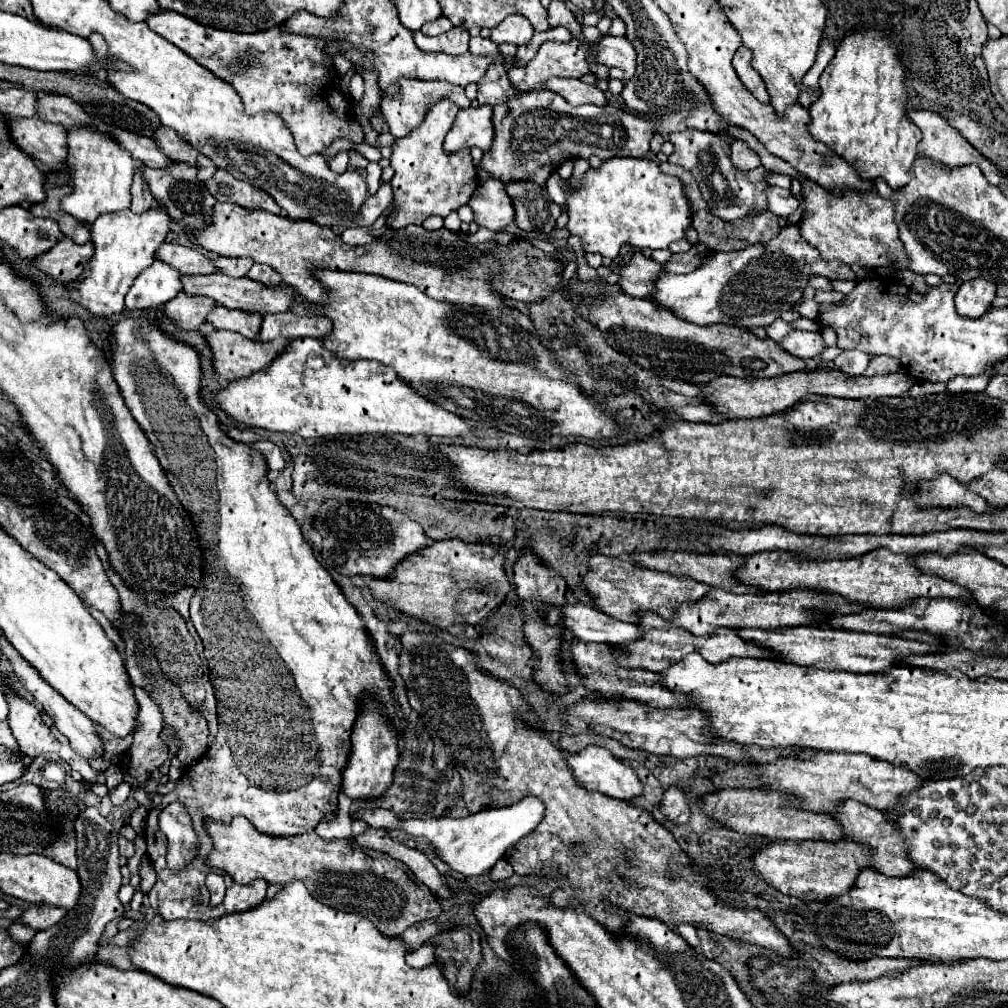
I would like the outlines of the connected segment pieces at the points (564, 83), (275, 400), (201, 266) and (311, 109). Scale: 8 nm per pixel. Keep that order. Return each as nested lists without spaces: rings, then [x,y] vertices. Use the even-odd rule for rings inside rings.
[[[553,77],[549,79],[541,89],[549,89],[559,93],[563,99],[567,99],[571,105],[583,105],[583,103],[593,103],[593,105],[607,105],[607,97],[603,91],[599,91],[595,85],[587,85],[581,79],[563,79],[563,77]]]
[[[293,339],[287,349],[265,369],[243,381],[229,383],[215,395],[221,409],[235,421],[269,431],[287,431],[301,437],[325,435],[363,435],[363,433],[401,433],[401,435],[435,435],[435,437],[469,437],[477,439],[473,425],[457,413],[443,409],[431,399],[415,393],[389,365],[377,361],[347,361],[335,357],[319,339]]]
[[[163,243],[157,249],[155,257],[169,263],[183,275],[211,275],[211,273],[219,271],[203,253],[199,253],[191,247],[175,245],[175,243]]]
[[[167,9],[151,13],[147,25],[217,77],[231,83],[243,99],[245,113],[279,113],[291,129],[301,155],[323,153],[337,137],[351,139],[357,145],[363,143],[363,131],[351,113],[351,101],[339,87],[339,73],[319,41],[299,35],[289,37],[283,27],[263,33],[219,31]]]

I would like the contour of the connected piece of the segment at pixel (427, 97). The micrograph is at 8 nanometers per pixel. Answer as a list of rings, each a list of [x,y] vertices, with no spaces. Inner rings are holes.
[[[401,79],[399,81],[401,85],[401,91],[395,95],[395,97],[383,97],[381,99],[381,111],[389,123],[389,131],[395,135],[395,137],[405,137],[409,135],[413,129],[417,129],[421,123],[423,123],[423,115],[427,115],[427,109],[431,105],[435,105],[435,101],[441,101],[441,99],[449,99],[453,101],[459,109],[467,109],[471,105],[471,101],[467,99],[463,87],[459,85],[451,85],[451,83],[445,83],[445,81],[417,81],[417,79]]]

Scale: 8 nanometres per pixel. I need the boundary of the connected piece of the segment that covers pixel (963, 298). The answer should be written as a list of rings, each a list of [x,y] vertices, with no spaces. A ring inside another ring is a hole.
[[[971,279],[963,283],[955,295],[955,307],[959,315],[965,317],[981,317],[995,297],[995,285],[985,279]]]

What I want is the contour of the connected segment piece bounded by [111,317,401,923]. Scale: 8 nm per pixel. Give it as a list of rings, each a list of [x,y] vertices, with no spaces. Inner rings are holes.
[[[141,317],[135,325],[125,325],[125,319],[117,321],[111,335],[113,375],[121,395],[131,415],[149,437],[175,495],[193,517],[205,553],[205,577],[191,601],[191,621],[205,645],[209,679],[215,689],[219,715],[219,731],[205,757],[187,767],[177,787],[163,797],[167,801],[181,801],[189,807],[203,849],[187,873],[171,873],[165,863],[167,841],[158,825],[164,804],[151,810],[158,812],[149,813],[144,835],[157,881],[147,893],[147,899],[153,911],[167,921],[197,919],[213,923],[225,915],[255,909],[263,903],[267,887],[239,887],[221,869],[207,865],[207,855],[213,845],[211,838],[207,837],[205,819],[231,821],[233,817],[243,815],[255,829],[269,831],[271,837],[311,833],[327,813],[337,809],[341,771],[351,751],[349,737],[361,697],[365,693],[375,695],[383,705],[387,705],[387,713],[399,731],[401,725],[389,695],[391,683],[387,681],[381,659],[371,649],[363,621],[329,571],[315,559],[311,545],[303,539],[301,527],[271,489],[271,481],[267,479],[267,459],[261,451],[227,437],[219,427],[219,417],[201,399],[203,369],[199,351],[167,335],[151,317]],[[207,873],[219,873],[227,883],[227,895],[215,909],[207,909]]]

